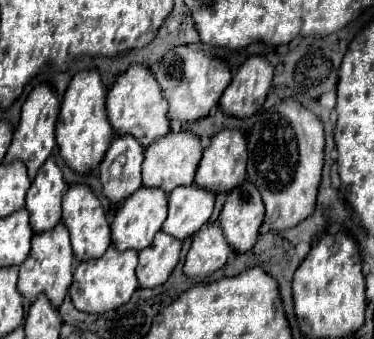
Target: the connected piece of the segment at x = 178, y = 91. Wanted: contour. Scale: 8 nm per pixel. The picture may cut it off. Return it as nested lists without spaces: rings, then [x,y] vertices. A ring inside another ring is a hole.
[[[178,46],[170,52],[166,60],[162,60],[154,68],[154,76],[162,88],[164,98],[168,100],[168,120],[176,120],[182,126],[188,122],[202,120],[210,114],[210,110],[220,102],[226,86],[232,80],[230,70],[218,58],[208,58],[204,52],[196,50],[194,46]]]

